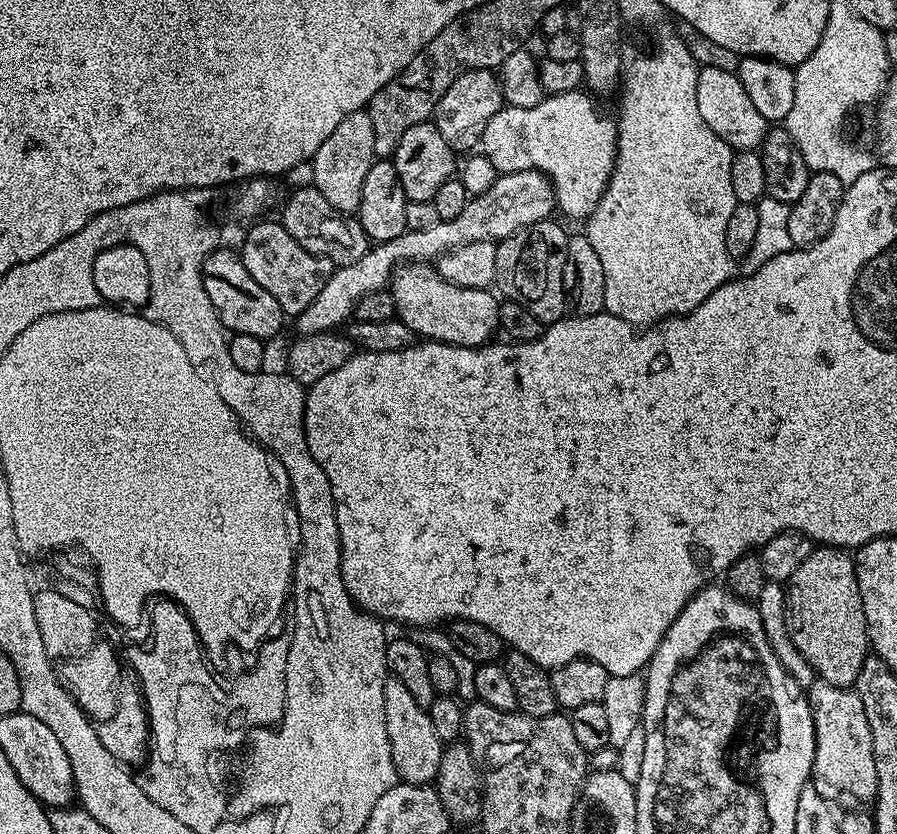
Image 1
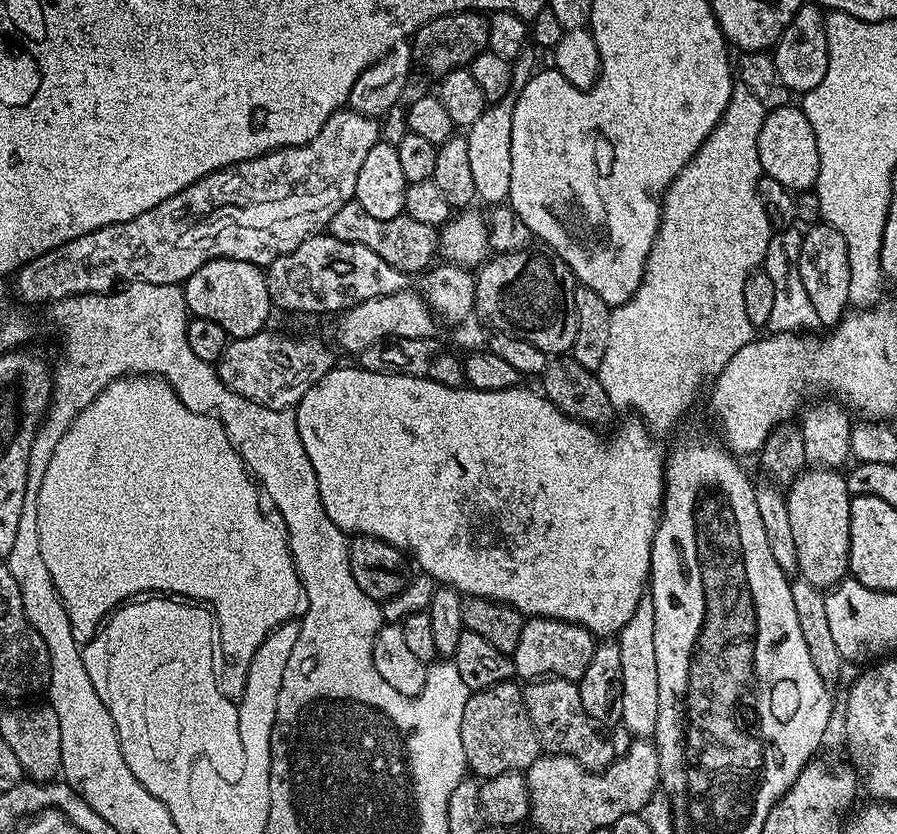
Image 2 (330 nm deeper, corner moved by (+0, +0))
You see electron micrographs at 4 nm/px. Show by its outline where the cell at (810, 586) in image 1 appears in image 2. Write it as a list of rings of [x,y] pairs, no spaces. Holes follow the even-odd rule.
[[[809,467],[787,489],[790,527],[798,549],[798,573],[815,588],[831,589],[849,575],[852,498],[845,473],[834,468]]]

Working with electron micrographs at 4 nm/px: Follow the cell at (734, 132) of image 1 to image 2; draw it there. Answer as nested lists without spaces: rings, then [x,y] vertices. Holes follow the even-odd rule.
[[[787,104],[771,109],[764,117],[759,134],[761,171],[782,183],[791,192],[809,191],[818,176],[818,144],[814,128],[801,107]]]

